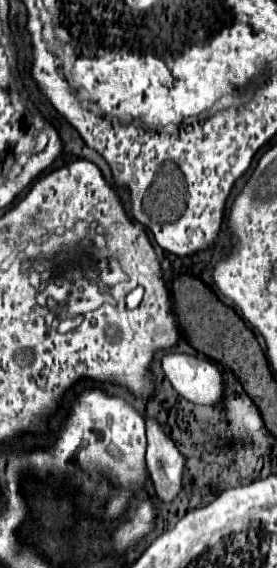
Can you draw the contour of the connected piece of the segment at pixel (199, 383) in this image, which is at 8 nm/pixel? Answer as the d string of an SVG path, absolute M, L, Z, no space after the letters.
M167 352L161 358L161 368L171 386L189 402L217 404L223 396L221 374L209 360L181 352Z

